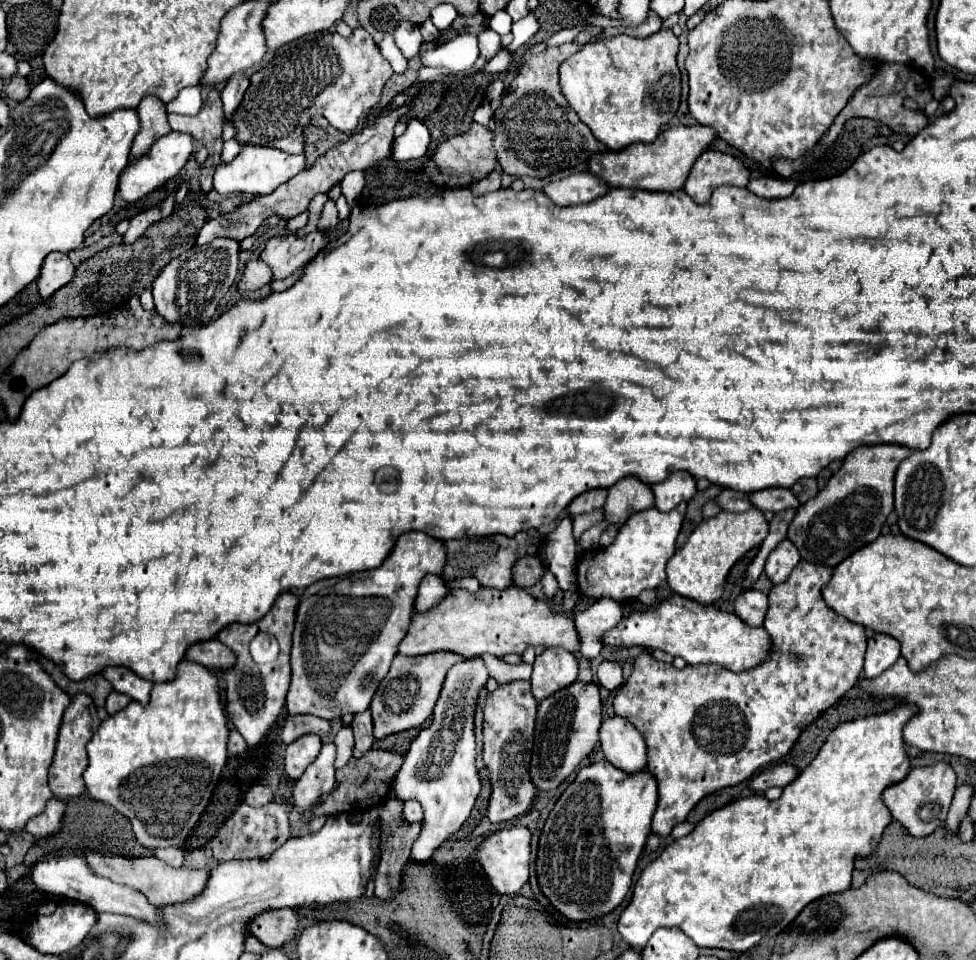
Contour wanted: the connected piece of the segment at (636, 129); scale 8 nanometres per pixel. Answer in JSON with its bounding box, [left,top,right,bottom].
[560,27,680,149]

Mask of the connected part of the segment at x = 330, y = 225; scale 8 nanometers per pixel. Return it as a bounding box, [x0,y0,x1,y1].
[318,199,338,231]

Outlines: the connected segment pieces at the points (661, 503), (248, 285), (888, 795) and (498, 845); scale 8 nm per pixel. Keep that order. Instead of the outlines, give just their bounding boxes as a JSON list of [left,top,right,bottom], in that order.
[[654,471,696,511],[238,259,272,291],[884,763,956,837],[476,827,532,895]]

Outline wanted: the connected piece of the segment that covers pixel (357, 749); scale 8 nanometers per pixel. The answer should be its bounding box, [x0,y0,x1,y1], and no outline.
[350,711,374,757]

